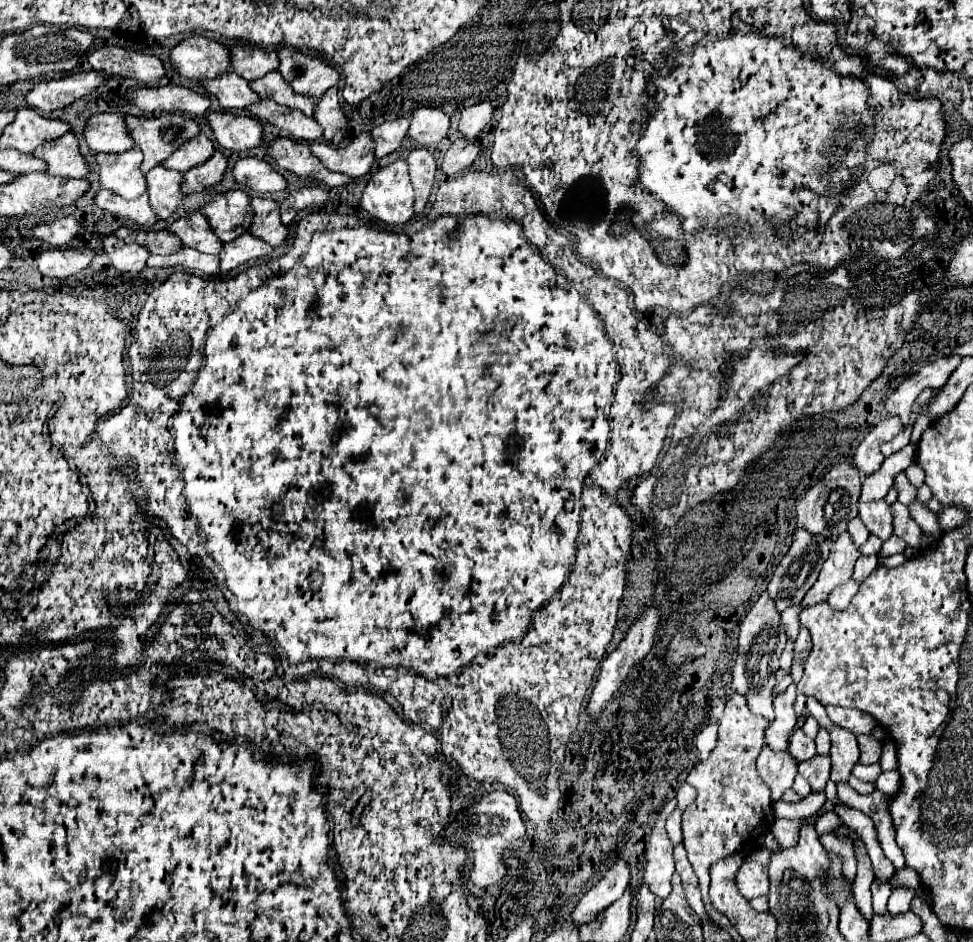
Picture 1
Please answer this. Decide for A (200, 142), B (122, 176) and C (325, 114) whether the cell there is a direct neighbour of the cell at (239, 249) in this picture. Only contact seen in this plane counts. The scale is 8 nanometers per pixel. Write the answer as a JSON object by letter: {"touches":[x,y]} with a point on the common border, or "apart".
{"A":"apart","B":"apart","C":"apart"}

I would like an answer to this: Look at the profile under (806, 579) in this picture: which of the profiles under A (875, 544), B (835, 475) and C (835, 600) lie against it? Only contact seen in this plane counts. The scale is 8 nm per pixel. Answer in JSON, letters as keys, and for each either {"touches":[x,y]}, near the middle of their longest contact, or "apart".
{"A":"apart","B":{"touches":[814,534]},"C":"apart"}

